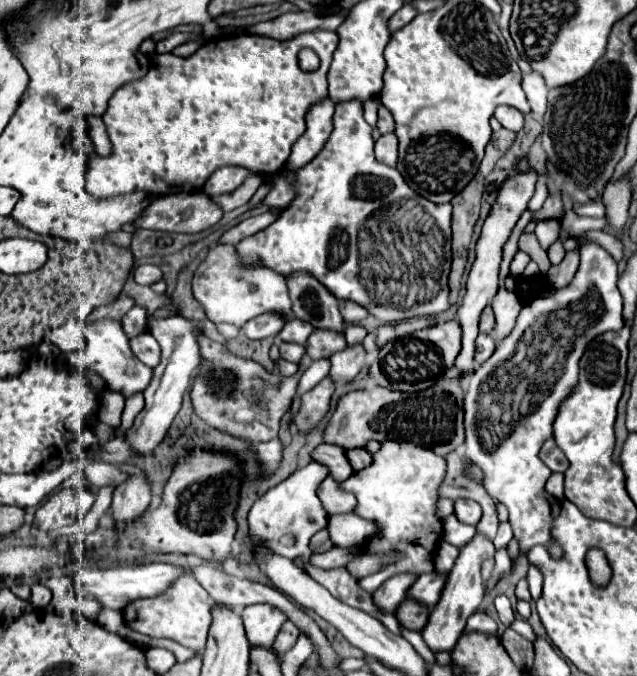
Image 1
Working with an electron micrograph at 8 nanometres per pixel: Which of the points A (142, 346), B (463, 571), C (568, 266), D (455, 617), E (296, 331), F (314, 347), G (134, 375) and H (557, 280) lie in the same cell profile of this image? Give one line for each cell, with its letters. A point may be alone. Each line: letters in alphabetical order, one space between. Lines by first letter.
A
B D
C H
E
F
G

